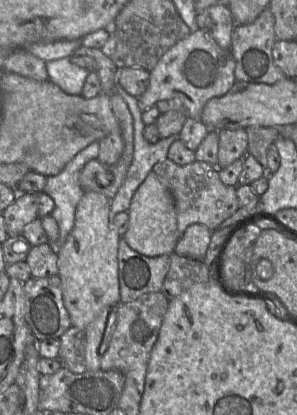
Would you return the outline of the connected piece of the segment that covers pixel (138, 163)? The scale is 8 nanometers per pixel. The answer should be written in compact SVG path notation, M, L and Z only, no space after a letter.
M116 85L115 92L120 95L133 117L133 158L127 171L125 180L117 194L110 201L110 210L113 214L128 211L132 197L153 166L167 158L170 145L178 139L178 135L160 138L156 143L148 142L143 131L145 124L142 121L142 110L139 99L128 94L120 85Z

